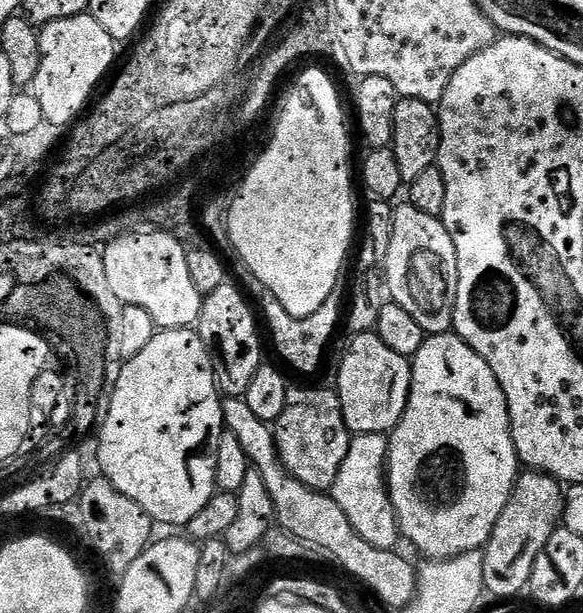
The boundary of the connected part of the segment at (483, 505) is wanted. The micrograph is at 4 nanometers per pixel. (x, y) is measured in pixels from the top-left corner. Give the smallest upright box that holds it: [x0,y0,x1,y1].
[387,334,519,560]

